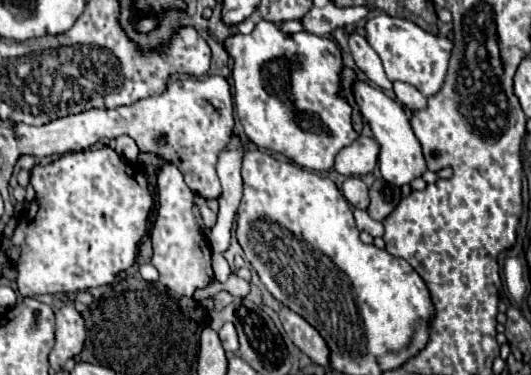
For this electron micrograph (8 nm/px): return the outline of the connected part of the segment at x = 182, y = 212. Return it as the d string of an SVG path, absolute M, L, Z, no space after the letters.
M163 164L157 174L157 218L151 230L153 258L151 264L159 272L159 282L171 292L191 298L195 288L203 288L211 282L211 248L197 226L193 214L193 198L189 186L183 180L183 174L173 164Z

